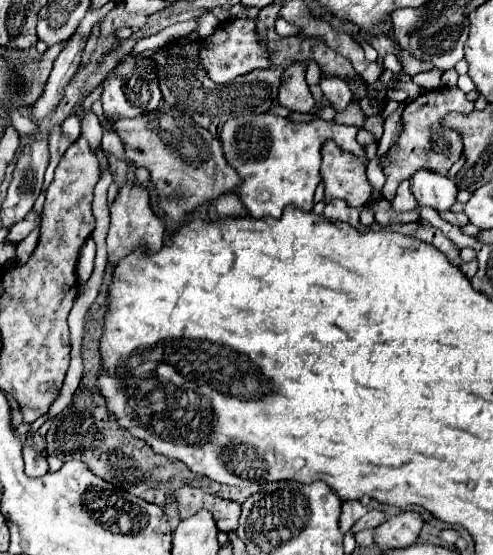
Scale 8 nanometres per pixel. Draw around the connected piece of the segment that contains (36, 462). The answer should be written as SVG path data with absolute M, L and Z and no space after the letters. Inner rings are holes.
M28 442L24 450L24 470L30 478L40 478L48 472L48 462L40 456L40 450L34 450L34 446Z

